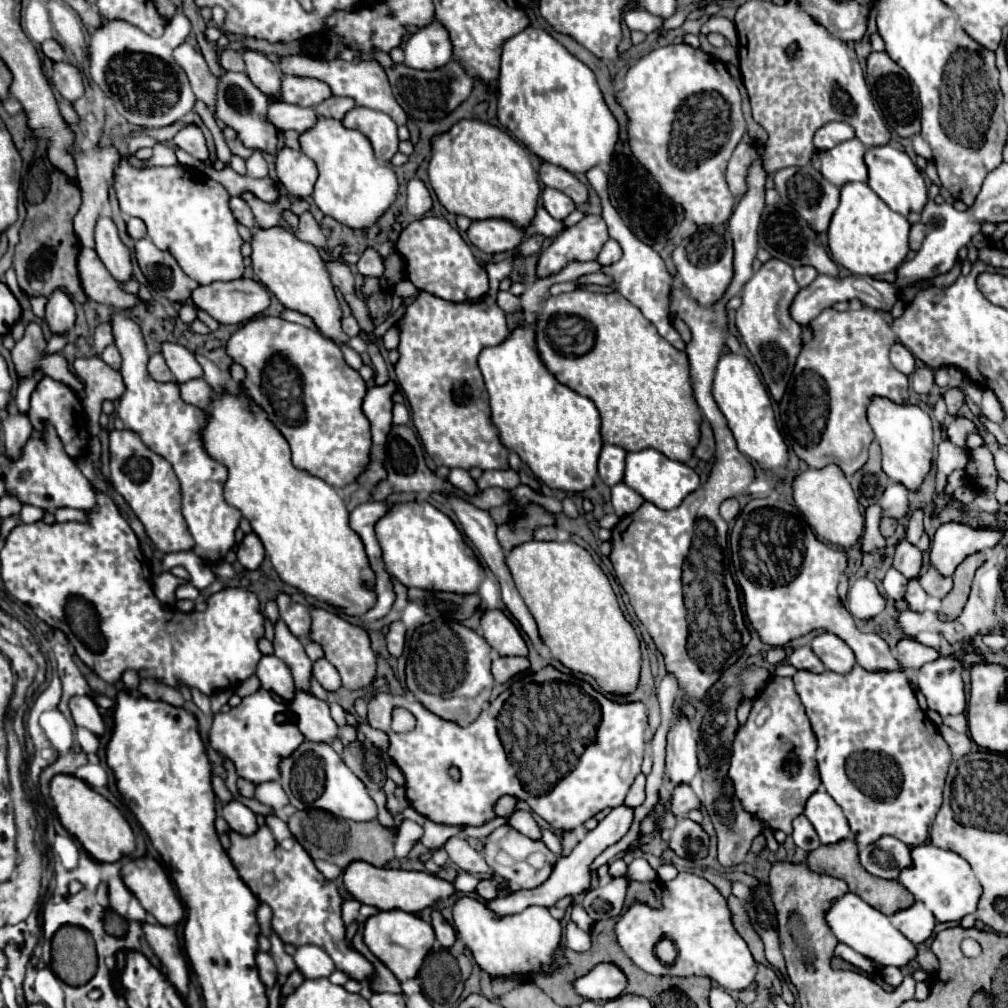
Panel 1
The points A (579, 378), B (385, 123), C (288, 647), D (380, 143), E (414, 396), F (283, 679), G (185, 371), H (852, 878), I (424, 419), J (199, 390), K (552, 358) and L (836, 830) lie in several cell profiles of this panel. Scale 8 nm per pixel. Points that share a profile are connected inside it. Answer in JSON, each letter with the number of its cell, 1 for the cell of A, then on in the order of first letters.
{"A":1,"B":2,"C":3,"D":2,"E":4,"F":5,"G":6,"H":7,"I":4,"J":8,"K":1,"L":9}

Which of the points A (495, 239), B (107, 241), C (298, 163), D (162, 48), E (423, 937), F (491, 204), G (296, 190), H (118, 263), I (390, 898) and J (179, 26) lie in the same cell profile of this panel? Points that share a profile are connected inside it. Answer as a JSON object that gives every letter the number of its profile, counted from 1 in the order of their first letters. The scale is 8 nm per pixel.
{"A":1,"B":2,"C":3,"D":4,"E":5,"F":6,"G":3,"H":2,"I":7,"J":4}

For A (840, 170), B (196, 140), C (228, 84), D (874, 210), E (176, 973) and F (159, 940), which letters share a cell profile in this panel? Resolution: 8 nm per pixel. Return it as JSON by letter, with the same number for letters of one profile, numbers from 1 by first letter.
{"A":1,"B":2,"C":3,"D":4,"E":5,"F":5}

